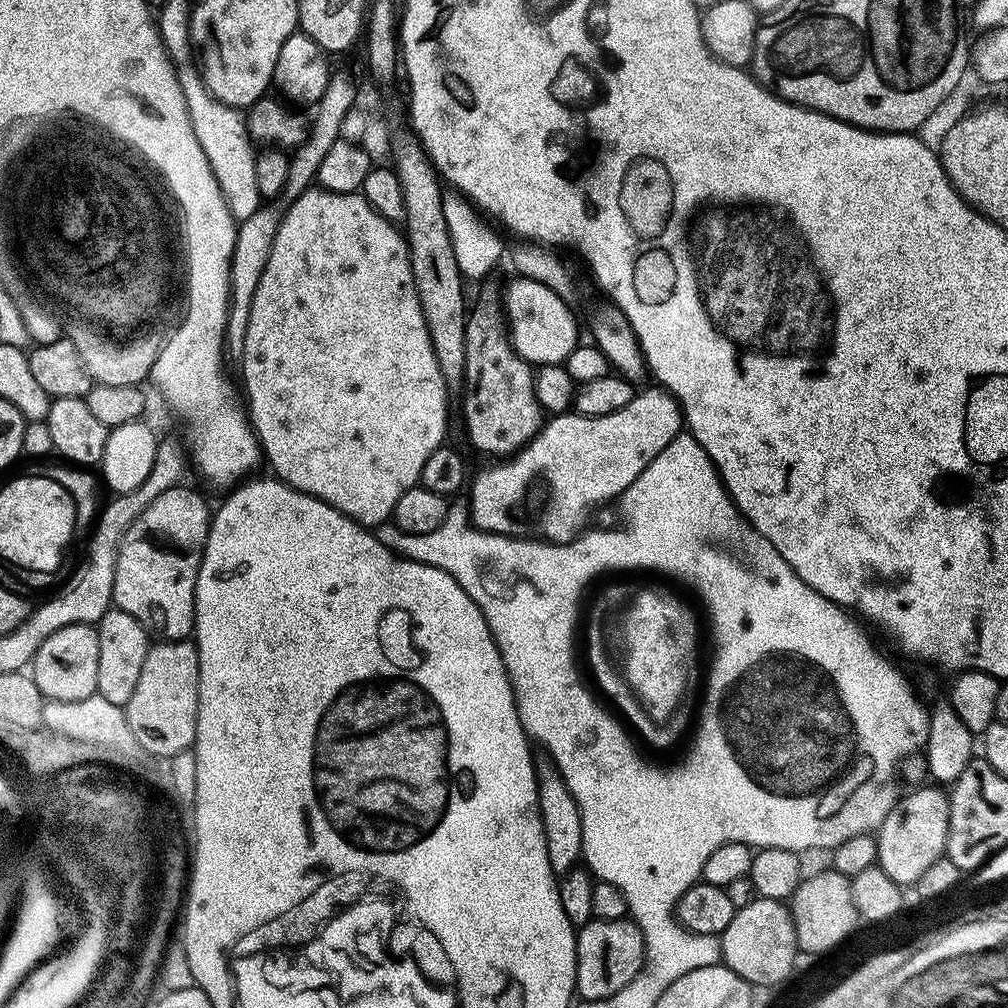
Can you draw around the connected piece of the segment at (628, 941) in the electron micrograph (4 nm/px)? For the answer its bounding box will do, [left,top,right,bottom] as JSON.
[576,918,645,1000]

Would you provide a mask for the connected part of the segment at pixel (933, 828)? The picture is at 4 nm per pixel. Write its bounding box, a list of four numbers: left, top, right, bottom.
[875,786,949,886]

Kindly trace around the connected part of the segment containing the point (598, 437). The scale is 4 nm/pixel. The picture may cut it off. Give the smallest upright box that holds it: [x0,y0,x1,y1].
[470,386,685,542]

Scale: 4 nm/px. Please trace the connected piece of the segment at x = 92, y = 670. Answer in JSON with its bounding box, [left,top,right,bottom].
[30,624,98,704]

